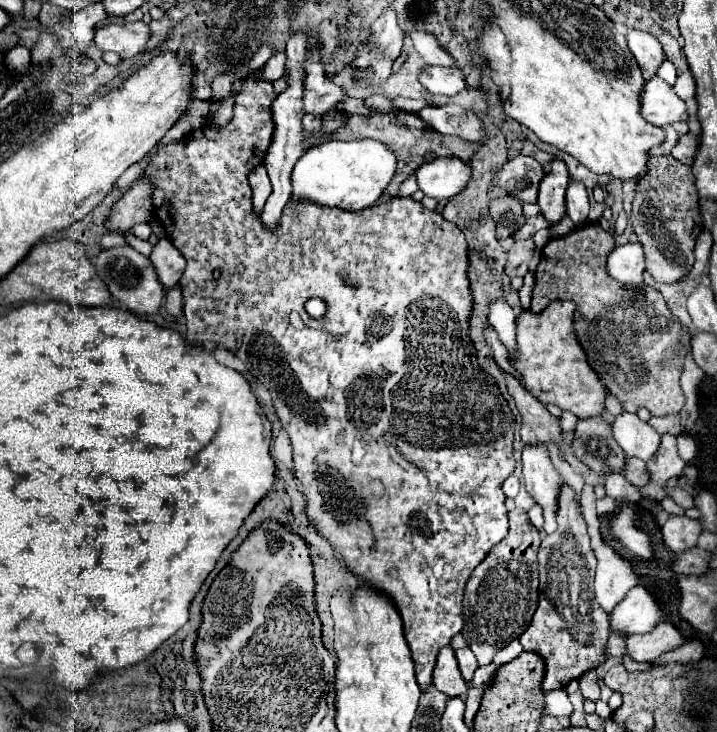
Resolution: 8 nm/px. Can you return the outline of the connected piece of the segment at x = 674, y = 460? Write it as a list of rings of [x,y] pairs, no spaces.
[[[666,433],[661,437],[661,443],[657,453],[647,461],[647,469],[651,475],[651,481],[659,487],[665,487],[665,481],[671,477],[679,477],[685,469],[685,461],[677,455],[675,437]]]

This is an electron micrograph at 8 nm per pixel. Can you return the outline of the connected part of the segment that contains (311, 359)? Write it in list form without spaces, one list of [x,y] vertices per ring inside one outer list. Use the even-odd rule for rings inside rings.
[[[247,79],[243,83],[243,89],[239,91],[239,95],[235,97],[235,115],[233,119],[229,121],[227,127],[215,127],[213,123],[207,123],[205,127],[201,129],[195,129],[189,137],[181,139],[181,141],[175,141],[167,147],[163,147],[149,163],[147,171],[149,177],[153,179],[155,183],[155,193],[153,193],[153,205],[155,205],[155,211],[159,215],[159,219],[163,221],[165,225],[165,233],[167,237],[171,237],[173,245],[177,249],[181,249],[181,253],[185,253],[185,259],[187,259],[187,269],[185,269],[185,275],[181,277],[179,285],[183,285],[183,299],[185,299],[185,319],[187,319],[187,339],[189,343],[195,343],[195,345],[215,345],[215,347],[223,347],[231,353],[235,353],[247,367],[247,371],[259,379],[271,393],[271,399],[273,399],[273,407],[275,407],[275,413],[283,425],[283,429],[287,431],[289,439],[291,439],[291,445],[293,445],[293,461],[295,461],[295,477],[301,481],[303,485],[303,495],[305,495],[305,509],[307,509],[307,515],[311,519],[311,523],[317,527],[317,531],[329,541],[335,545],[335,549],[339,551],[341,559],[345,561],[345,565],[357,573],[357,577],[361,577],[361,581],[385,591],[397,605],[399,613],[403,615],[403,625],[405,625],[405,639],[409,643],[409,649],[411,649],[411,655],[413,655],[413,661],[415,661],[415,671],[417,671],[417,681],[419,685],[429,685],[431,683],[431,673],[433,673],[433,667],[435,667],[435,657],[439,653],[441,647],[449,645],[451,637],[457,635],[461,629],[463,629],[463,613],[461,613],[461,601],[463,601],[463,591],[465,591],[465,583],[467,579],[471,577],[473,569],[487,557],[487,553],[501,541],[505,539],[507,535],[507,527],[509,527],[509,521],[507,521],[507,507],[505,507],[505,493],[501,491],[501,485],[503,481],[513,473],[515,469],[515,459],[513,459],[513,413],[511,409],[507,407],[507,401],[503,403],[503,395],[499,393],[497,385],[495,385],[495,379],[491,375],[487,375],[479,363],[477,363],[477,357],[475,357],[475,349],[473,349],[473,343],[469,339],[469,313],[471,313],[471,293],[469,293],[469,281],[467,281],[467,243],[465,243],[465,235],[463,231],[443,219],[443,215],[435,213],[435,211],[429,211],[425,209],[421,203],[413,201],[411,197],[397,197],[393,201],[387,201],[387,203],[377,203],[369,209],[361,209],[361,211],[355,211],[355,213],[343,213],[341,209],[319,209],[317,205],[307,205],[307,209],[291,209],[291,205],[285,205],[283,209],[283,217],[281,217],[281,225],[275,229],[275,231],[265,231],[261,221],[257,219],[257,215],[253,213],[253,205],[251,205],[251,187],[247,183],[247,175],[253,167],[257,167],[259,163],[263,163],[263,157],[265,157],[265,151],[271,143],[271,135],[273,135],[273,121],[271,121],[271,101],[277,97],[277,93],[273,91],[273,85],[271,81],[259,81],[259,79]],[[219,269],[219,279],[213,279],[213,271]],[[311,297],[321,297],[325,303],[327,303],[327,311],[323,317],[319,319],[313,319],[307,315],[307,311],[303,309],[305,301],[311,299]]]

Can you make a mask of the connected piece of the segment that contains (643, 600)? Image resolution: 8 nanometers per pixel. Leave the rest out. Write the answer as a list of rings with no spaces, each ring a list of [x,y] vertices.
[[[637,585],[611,611],[609,629],[611,633],[639,635],[639,633],[651,631],[659,623],[659,619],[661,619],[661,611],[653,595],[649,595],[645,587]]]

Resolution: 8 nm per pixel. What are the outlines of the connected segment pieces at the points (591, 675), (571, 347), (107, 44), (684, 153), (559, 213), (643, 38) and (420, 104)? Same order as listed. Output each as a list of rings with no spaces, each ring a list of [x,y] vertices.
[[[590,670],[580,677],[579,688],[585,699],[596,702],[600,698],[600,685],[595,670]]]
[[[551,301],[547,309],[533,313],[523,309],[517,323],[517,359],[509,353],[509,363],[519,371],[525,389],[535,395],[543,405],[555,403],[561,409],[575,413],[579,419],[595,417],[603,413],[605,385],[599,381],[595,371],[587,365],[581,345],[577,343],[573,331],[575,303],[571,301]]]
[[[143,21],[135,23],[109,23],[97,27],[95,31],[95,45],[101,51],[115,51],[121,59],[135,57],[147,49],[147,41],[151,37],[149,27]]]
[[[685,133],[685,135],[681,135],[679,141],[675,143],[671,155],[673,155],[675,159],[679,159],[681,163],[691,165],[695,151],[697,151],[697,137],[695,137],[693,133]]]
[[[553,159],[549,163],[549,171],[545,173],[539,185],[539,207],[543,217],[549,223],[557,223],[565,215],[565,189],[571,181],[567,165],[561,159]]]
[[[629,27],[627,29],[627,45],[629,45],[629,51],[633,53],[633,57],[637,59],[643,77],[645,79],[653,77],[659,63],[665,59],[659,41],[647,31],[639,31],[639,29]]]
[[[393,97],[391,101],[393,101],[393,105],[397,109],[411,111],[411,113],[419,113],[427,105],[427,101],[413,101],[413,99],[403,99],[403,97]]]

